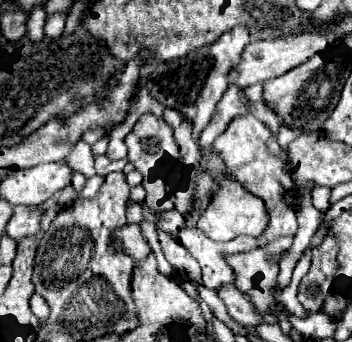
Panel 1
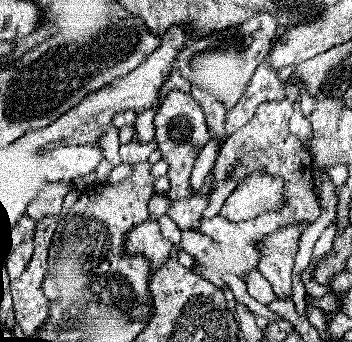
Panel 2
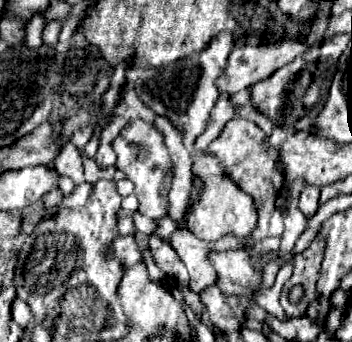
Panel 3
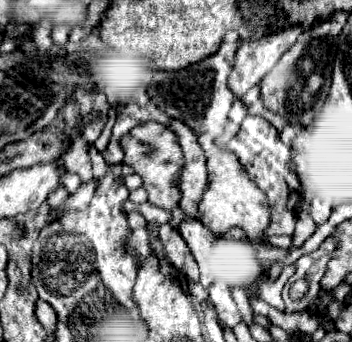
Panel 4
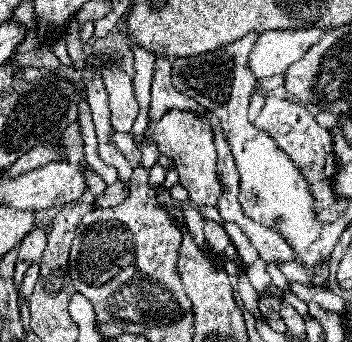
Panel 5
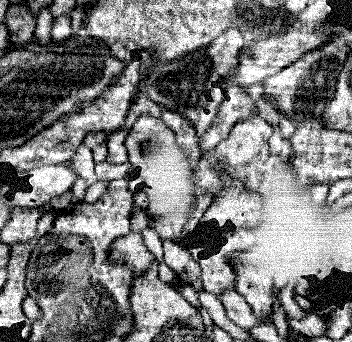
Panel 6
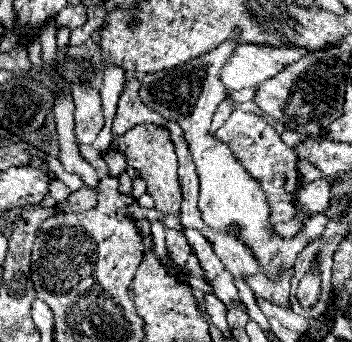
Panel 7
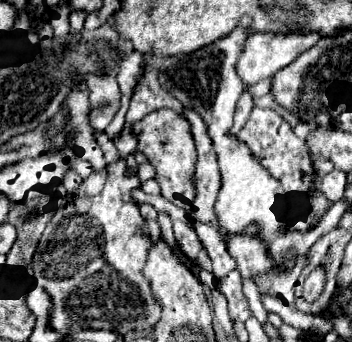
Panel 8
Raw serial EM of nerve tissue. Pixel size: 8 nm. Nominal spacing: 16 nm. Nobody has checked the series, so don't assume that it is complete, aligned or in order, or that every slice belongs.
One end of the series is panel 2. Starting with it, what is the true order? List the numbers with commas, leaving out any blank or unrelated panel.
2, 6, 1, 3, 4, 8, 7, 5

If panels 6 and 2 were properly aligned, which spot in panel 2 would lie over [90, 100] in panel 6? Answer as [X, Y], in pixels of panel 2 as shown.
[121, 76]

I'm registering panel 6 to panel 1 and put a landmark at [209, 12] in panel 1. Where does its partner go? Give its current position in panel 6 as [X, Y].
[205, 15]

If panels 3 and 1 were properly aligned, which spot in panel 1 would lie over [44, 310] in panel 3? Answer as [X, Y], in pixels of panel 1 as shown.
[62, 305]

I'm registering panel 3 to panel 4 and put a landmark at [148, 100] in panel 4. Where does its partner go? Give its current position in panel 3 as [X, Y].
[135, 98]

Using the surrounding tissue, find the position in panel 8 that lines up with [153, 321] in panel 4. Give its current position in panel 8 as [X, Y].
[165, 301]

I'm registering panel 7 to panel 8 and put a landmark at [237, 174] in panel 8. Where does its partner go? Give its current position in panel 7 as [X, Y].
[213, 172]

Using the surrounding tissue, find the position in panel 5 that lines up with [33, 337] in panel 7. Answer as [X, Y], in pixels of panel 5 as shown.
[71, 331]

